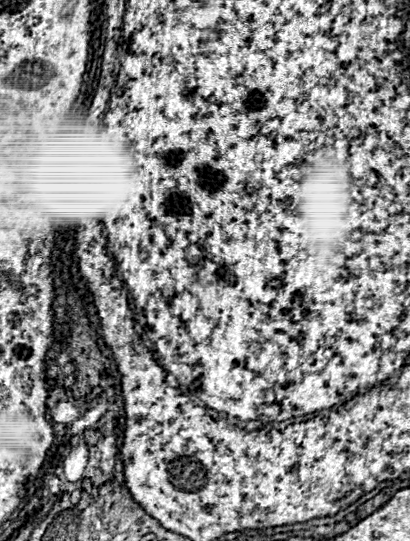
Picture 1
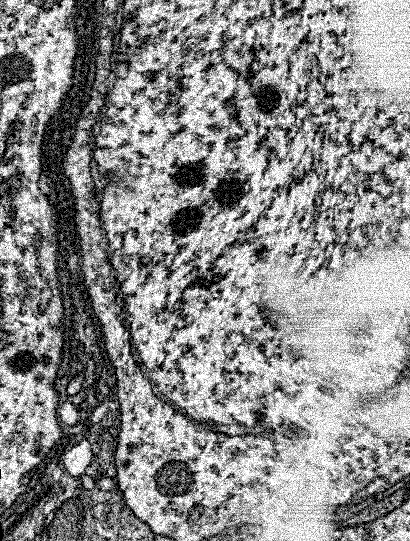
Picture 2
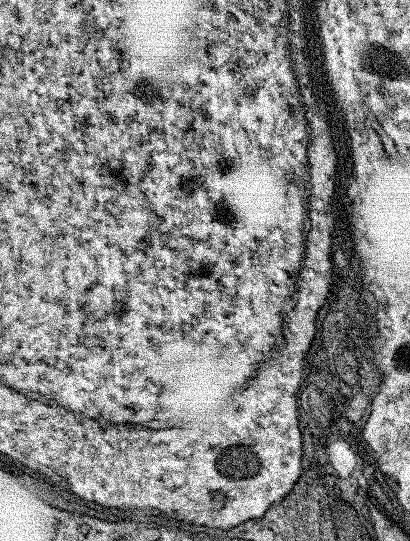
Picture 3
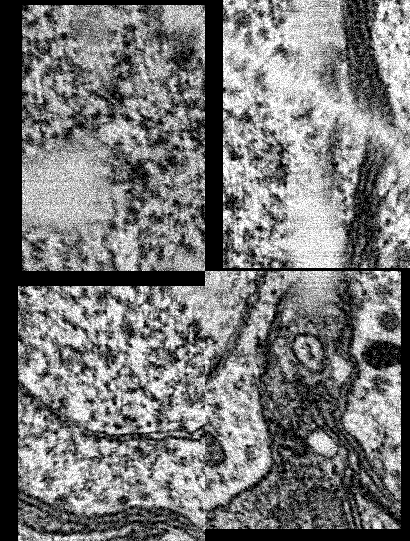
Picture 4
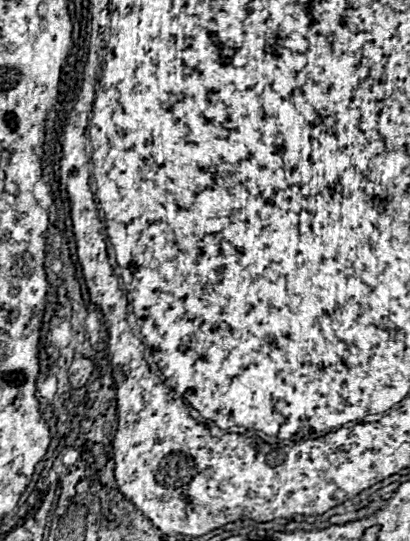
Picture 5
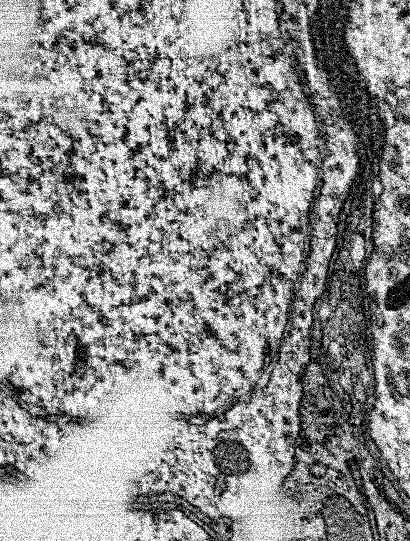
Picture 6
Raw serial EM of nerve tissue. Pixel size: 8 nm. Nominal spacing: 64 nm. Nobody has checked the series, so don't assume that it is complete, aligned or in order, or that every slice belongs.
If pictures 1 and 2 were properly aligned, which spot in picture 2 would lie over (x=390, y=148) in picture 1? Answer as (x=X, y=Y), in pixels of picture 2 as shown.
(x=384, y=152)

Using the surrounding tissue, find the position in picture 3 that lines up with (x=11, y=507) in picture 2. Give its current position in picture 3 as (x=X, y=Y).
(x=407, y=518)

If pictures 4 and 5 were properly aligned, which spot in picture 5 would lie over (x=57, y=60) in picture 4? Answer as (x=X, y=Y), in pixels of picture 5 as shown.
(x=337, y=63)

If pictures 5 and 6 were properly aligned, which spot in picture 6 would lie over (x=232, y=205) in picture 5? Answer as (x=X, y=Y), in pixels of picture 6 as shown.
(x=191, y=204)

